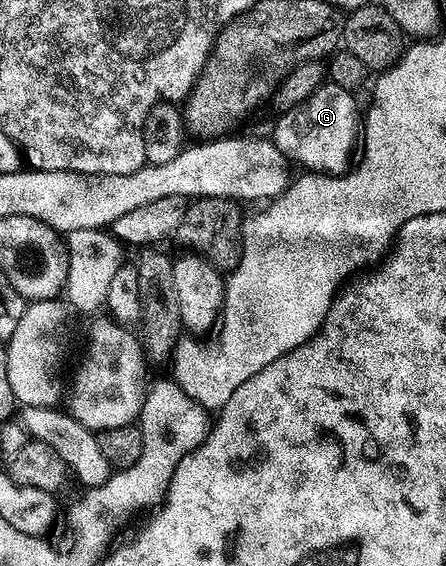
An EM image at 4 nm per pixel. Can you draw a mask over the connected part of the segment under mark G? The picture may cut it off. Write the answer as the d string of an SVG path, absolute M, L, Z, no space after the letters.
M325 84L314 91L302 104L298 104L293 110L283 111L276 122L276 131L270 134L271 141L275 142L285 158L296 162L308 172L318 174L346 174L353 165L352 149L357 149L358 135L362 130L362 114L355 108L353 91L343 90L342 87L333 84Z

